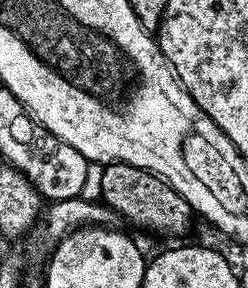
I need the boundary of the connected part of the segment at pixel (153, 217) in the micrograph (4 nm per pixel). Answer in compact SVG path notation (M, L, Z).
M115 161L104 166L101 173L100 200L113 210L118 218L130 221L133 225L146 225L149 229L162 229L165 233L177 237L189 229L189 224L195 221L192 207L171 188L161 177L128 165L122 161Z

